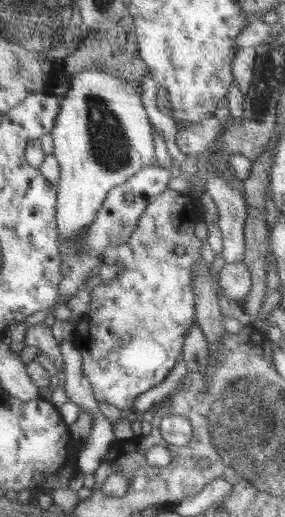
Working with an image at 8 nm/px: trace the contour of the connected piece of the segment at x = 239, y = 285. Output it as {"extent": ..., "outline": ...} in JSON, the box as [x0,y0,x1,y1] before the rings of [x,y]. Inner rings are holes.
{"extent":[217,262,251,300],"outline":[[[245,262],[225,263],[219,271],[217,286],[218,293],[232,300],[244,299],[251,289],[251,274]]]}

